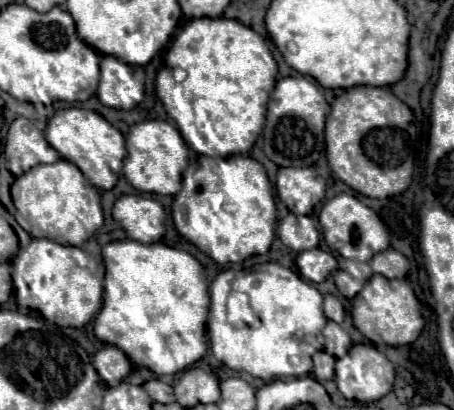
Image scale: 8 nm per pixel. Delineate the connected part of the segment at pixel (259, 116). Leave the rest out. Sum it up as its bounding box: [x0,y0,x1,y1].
[156,18,278,156]

